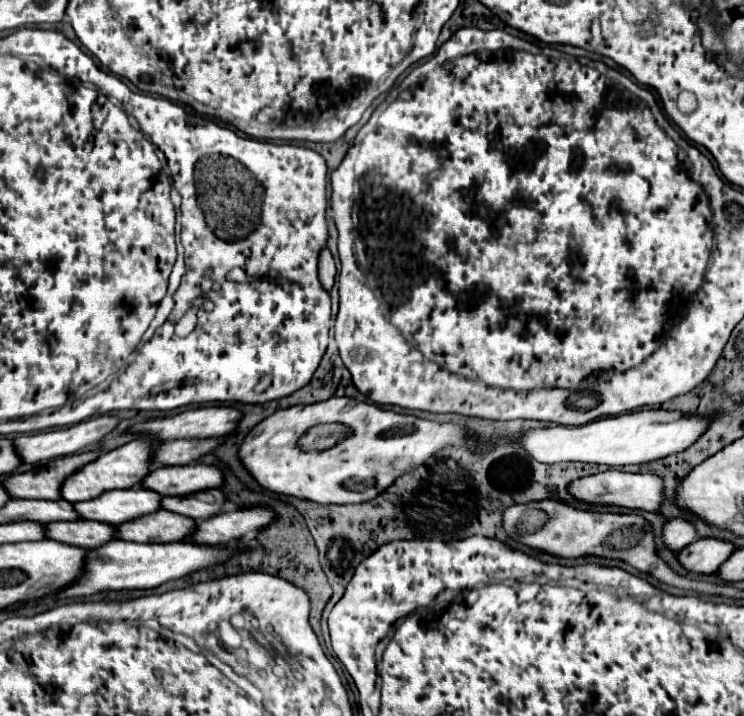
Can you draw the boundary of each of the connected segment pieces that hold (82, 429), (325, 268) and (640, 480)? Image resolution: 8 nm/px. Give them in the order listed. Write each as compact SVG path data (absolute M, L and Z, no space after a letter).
M100 415L100 417L92 417L88 421L76 423L72 427L62 427L62 429L52 429L46 433L34 433L34 435L20 435L14 439L14 447L20 453L24 463L38 463L38 461L50 461L56 457L66 457L66 455L74 455L90 445L100 443L108 433L112 433L118 427L118 417L112 415Z
M322 249L320 253L320 281L324 285L326 291L332 289L334 285L334 275L336 275L336 265L334 265L334 257L330 253L330 249Z
M606 471L606 473L596 473L592 477L578 479L570 483L568 491L586 501L586 503L596 503L596 505L620 505L620 507L630 507L630 509L644 509L644 511L658 511L664 501L664 479L660 475L634 475L634 473L620 473L620 471Z

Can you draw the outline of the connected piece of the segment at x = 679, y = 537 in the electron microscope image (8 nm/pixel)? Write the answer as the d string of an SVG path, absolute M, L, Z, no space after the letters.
M674 517L664 527L664 541L674 551L684 549L686 545L690 545L696 539L696 535L698 533L696 533L694 521L684 519L684 517Z

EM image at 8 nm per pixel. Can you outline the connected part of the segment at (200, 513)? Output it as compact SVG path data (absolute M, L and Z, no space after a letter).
M204 489L186 497L164 497L162 509L188 515L196 521L206 521L220 513L220 507L226 503L226 495L220 489Z

